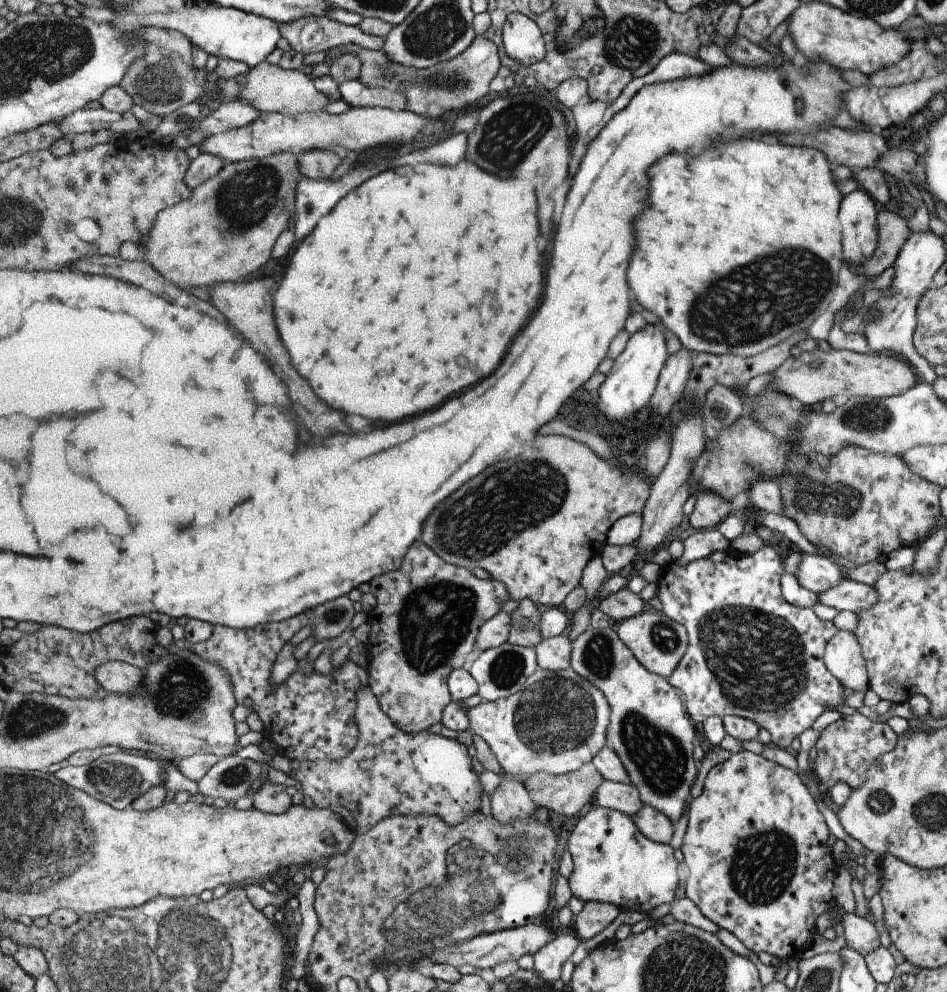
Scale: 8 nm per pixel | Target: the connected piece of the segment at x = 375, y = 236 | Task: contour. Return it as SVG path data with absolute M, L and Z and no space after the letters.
M461 160L457 166L441 166L441 164L417 164L415 168L413 166L403 166L403 168L395 166L393 170L387 170L383 174L367 180L357 190L347 194L335 206L335 210L329 216L321 218L321 222L315 228L315 232L311 236L307 236L307 240L299 246L299 250L295 252L295 256L291 260L287 276L281 282L279 294L275 294L275 310L279 310L279 332L283 334L283 342L287 342L287 348L291 350L291 356L295 358L295 366L299 366L299 372L311 382L311 386L315 386L315 392L327 404L347 412L347 414L361 414L361 416L365 416L369 420L379 420L379 422L399 422L399 420L405 420L409 416L429 412L429 410L441 406L443 402L447 402L449 398L453 398L457 392L465 390L467 386L473 386L473 384L481 382L483 378L487 378L489 374L493 374L499 368L499 364L503 362L503 358L507 354L507 348L511 344L511 338L515 338L521 332L525 322L531 318L531 314L539 306L539 300L543 298L545 270L543 270L543 254L539 250L537 238L539 238L539 200L537 200L537 186L535 186L533 180L527 180L527 178L525 180L519 180L519 178L501 178L501 176L489 174L487 170L483 170L481 166L477 166L475 162L469 162L469 160Z

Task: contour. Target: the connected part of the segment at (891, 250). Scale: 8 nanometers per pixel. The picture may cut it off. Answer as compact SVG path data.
M885 208L877 212L877 230L879 230L879 244L875 254L861 264L853 274L857 276L881 276L887 268L893 266L901 246L907 242L911 230L907 228L907 216L895 214Z

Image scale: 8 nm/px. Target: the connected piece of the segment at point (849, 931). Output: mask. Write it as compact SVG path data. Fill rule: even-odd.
M843 914L843 934L847 942L845 946L851 946L863 958L879 948L879 934L873 924L855 914Z

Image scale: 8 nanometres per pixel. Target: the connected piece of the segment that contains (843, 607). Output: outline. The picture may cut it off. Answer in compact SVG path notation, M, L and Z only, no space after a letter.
M845 580L835 588L819 594L819 604L831 606L839 612L855 612L869 610L877 604L877 590L869 584L861 584L855 580Z

